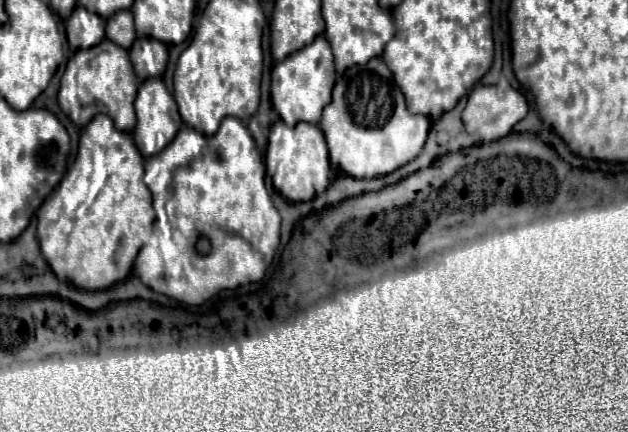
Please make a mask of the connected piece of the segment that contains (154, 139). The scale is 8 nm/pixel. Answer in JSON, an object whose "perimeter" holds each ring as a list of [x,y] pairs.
{"perimeter":[[[147,79],[141,83],[137,99],[135,99],[135,111],[137,111],[137,127],[133,131],[133,139],[135,139],[135,145],[139,147],[139,151],[143,153],[143,157],[151,157],[151,155],[159,153],[161,149],[165,149],[175,139],[175,135],[183,123],[179,117],[175,99],[169,95],[169,91],[165,89],[161,79]]]}

